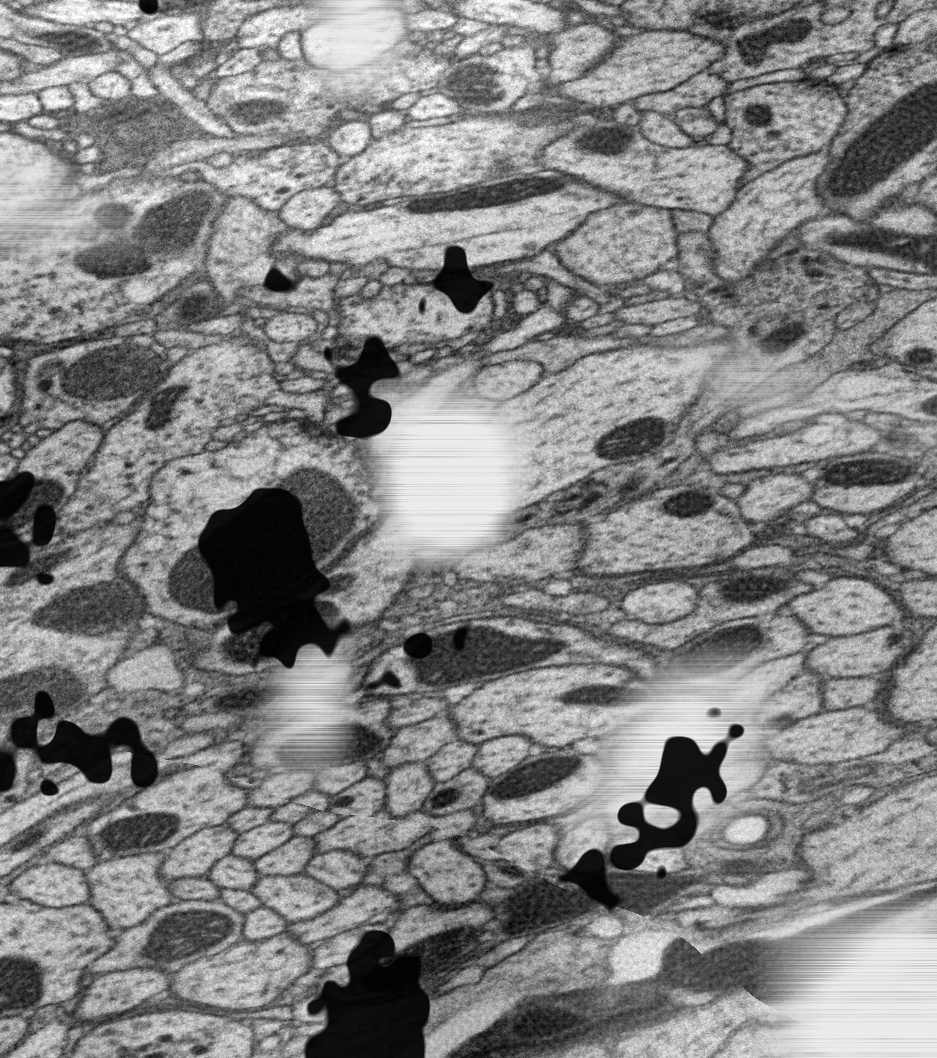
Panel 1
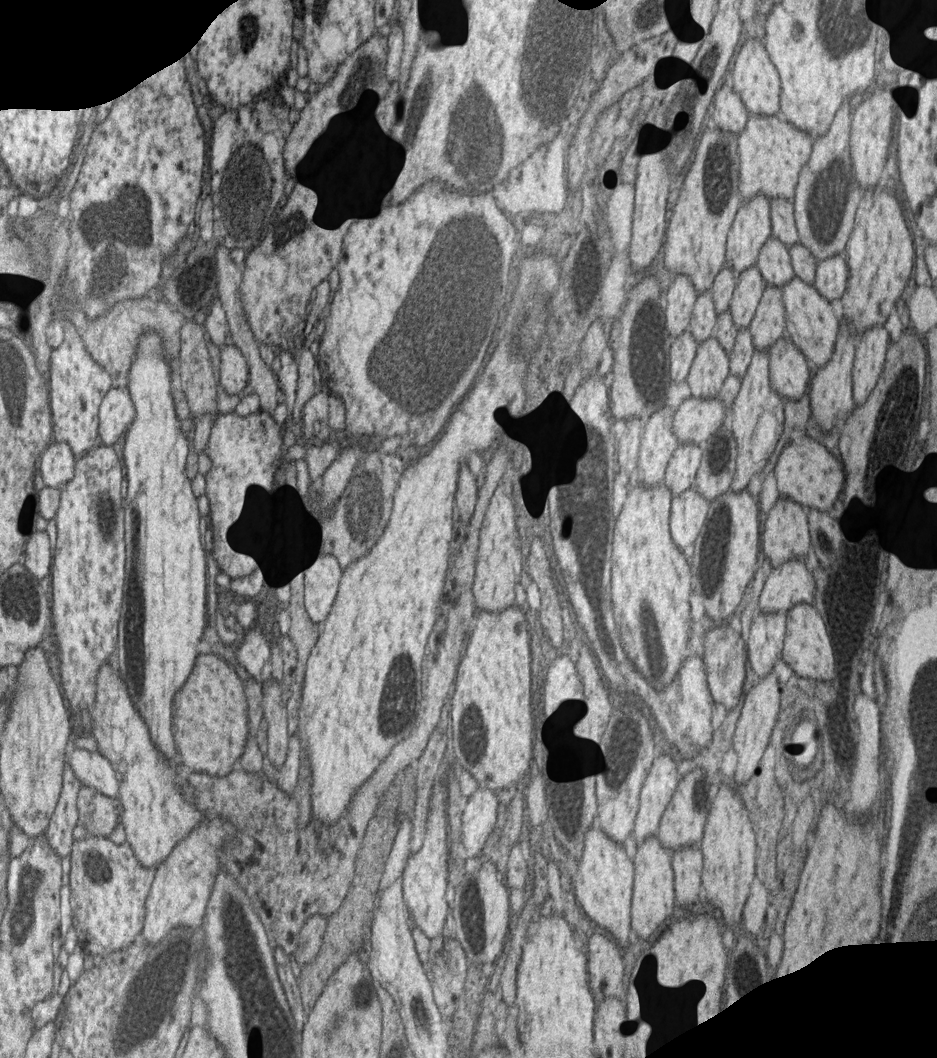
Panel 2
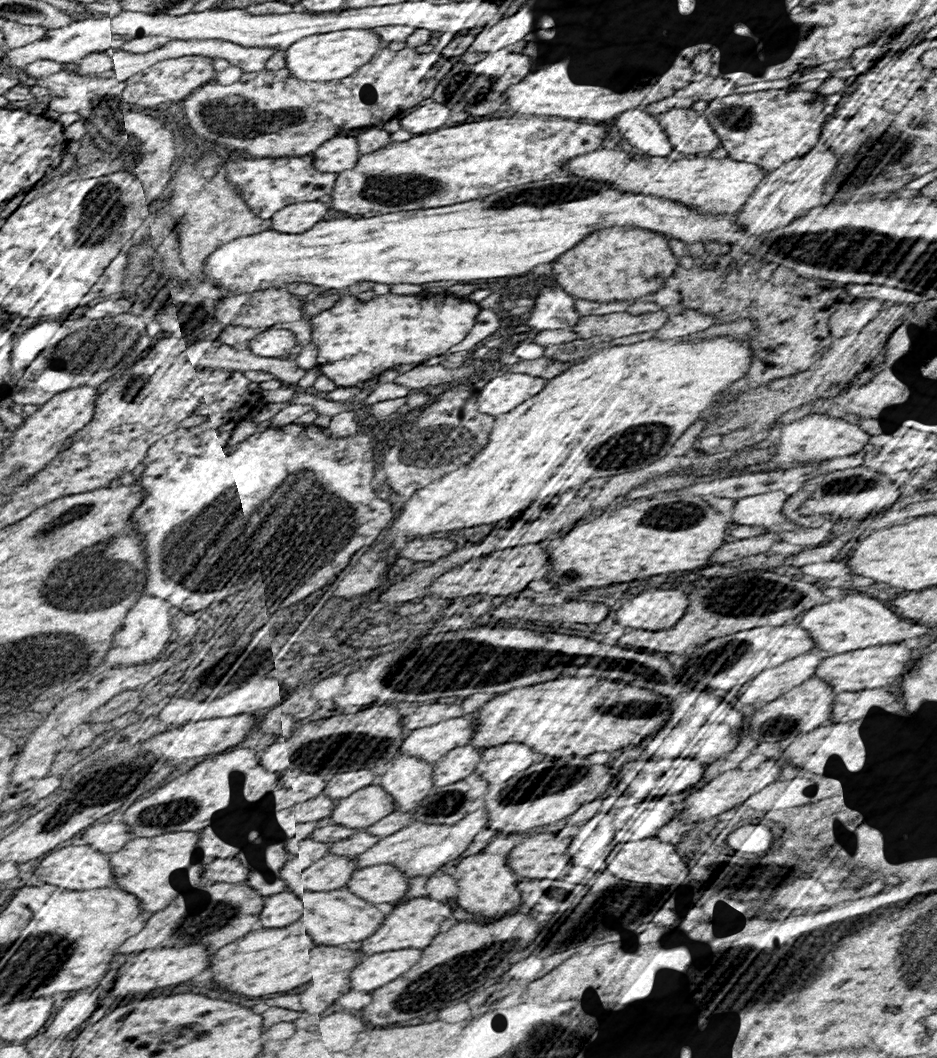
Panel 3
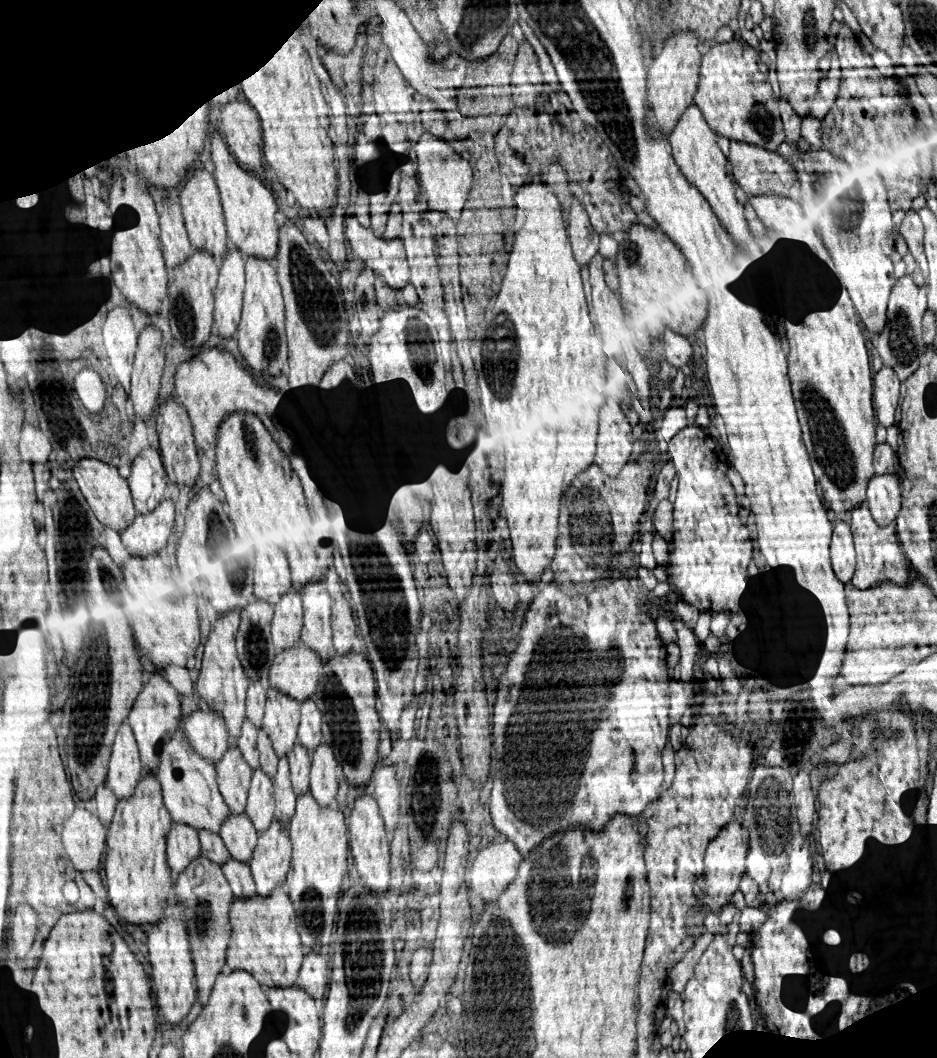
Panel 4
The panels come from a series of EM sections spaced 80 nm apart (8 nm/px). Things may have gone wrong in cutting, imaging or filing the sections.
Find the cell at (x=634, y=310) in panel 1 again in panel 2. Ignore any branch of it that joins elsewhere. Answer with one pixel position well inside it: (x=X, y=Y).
(x=275, y=711)

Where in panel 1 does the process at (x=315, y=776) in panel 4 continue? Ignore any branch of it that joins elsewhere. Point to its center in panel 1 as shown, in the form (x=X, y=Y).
(x=294, y=782)

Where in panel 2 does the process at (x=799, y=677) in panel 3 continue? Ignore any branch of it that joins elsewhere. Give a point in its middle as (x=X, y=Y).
(x=663, y=777)

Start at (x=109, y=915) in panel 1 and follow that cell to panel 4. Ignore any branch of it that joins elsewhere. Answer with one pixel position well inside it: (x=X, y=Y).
(x=266, y=942)

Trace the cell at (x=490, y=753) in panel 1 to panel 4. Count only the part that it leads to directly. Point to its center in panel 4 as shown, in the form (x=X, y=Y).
(x=273, y=580)

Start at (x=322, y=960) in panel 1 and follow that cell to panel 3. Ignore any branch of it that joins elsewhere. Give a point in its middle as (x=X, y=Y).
(x=381, y=968)

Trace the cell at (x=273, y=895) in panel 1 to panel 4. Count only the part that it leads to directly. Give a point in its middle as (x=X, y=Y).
(x=188, y=781)

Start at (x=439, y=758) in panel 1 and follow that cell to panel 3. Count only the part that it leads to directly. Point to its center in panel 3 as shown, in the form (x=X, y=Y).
(x=455, y=766)

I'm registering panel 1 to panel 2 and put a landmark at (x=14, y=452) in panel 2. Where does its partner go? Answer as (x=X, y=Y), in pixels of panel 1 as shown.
(x=329, y=100)

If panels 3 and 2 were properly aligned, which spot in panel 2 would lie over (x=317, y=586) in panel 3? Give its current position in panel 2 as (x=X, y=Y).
(x=481, y=370)

